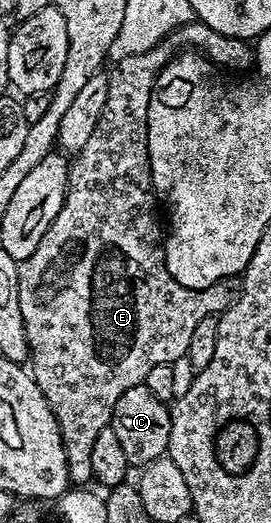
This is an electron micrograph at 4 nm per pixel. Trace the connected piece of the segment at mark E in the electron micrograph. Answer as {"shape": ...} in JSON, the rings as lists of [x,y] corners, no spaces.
{"shape":[[[196,19],[190,21],[187,25],[181,26],[174,33],[170,33],[166,40],[160,41],[155,47],[151,47],[151,51],[143,51],[143,55],[127,55],[127,59],[113,61],[111,65],[113,69],[108,70],[107,103],[103,103],[103,111],[99,115],[99,123],[95,123],[95,131],[91,131],[91,139],[87,139],[87,144],[72,158],[69,166],[69,189],[65,193],[63,207],[59,207],[59,215],[55,215],[51,227],[47,227],[47,235],[43,235],[43,239],[39,239],[39,247],[35,247],[32,255],[26,261],[20,262],[17,267],[19,311],[23,315],[23,327],[27,335],[31,362],[33,361],[31,372],[37,380],[39,391],[43,391],[55,419],[59,422],[59,431],[67,455],[69,480],[77,487],[88,486],[93,481],[91,447],[95,447],[95,438],[99,436],[99,431],[110,428],[115,403],[119,403],[119,395],[123,395],[123,391],[129,390],[130,387],[144,383],[147,375],[154,367],[172,365],[180,357],[186,356],[191,334],[194,333],[195,327],[207,316],[216,317],[228,311],[234,301],[237,300],[239,292],[237,277],[226,277],[224,281],[217,281],[206,289],[188,289],[179,283],[175,283],[175,279],[171,279],[171,271],[167,271],[163,232],[161,233],[161,225],[157,222],[159,201],[153,192],[151,163],[147,151],[147,111],[149,110],[151,91],[153,90],[153,84],[157,82],[157,76],[161,74],[163,66],[168,61],[173,60],[175,51],[182,47],[195,47],[196,52],[208,57],[214,65],[225,71],[237,71],[233,69],[252,70],[255,65],[255,49],[246,38],[232,37],[226,33],[220,33]]]}

